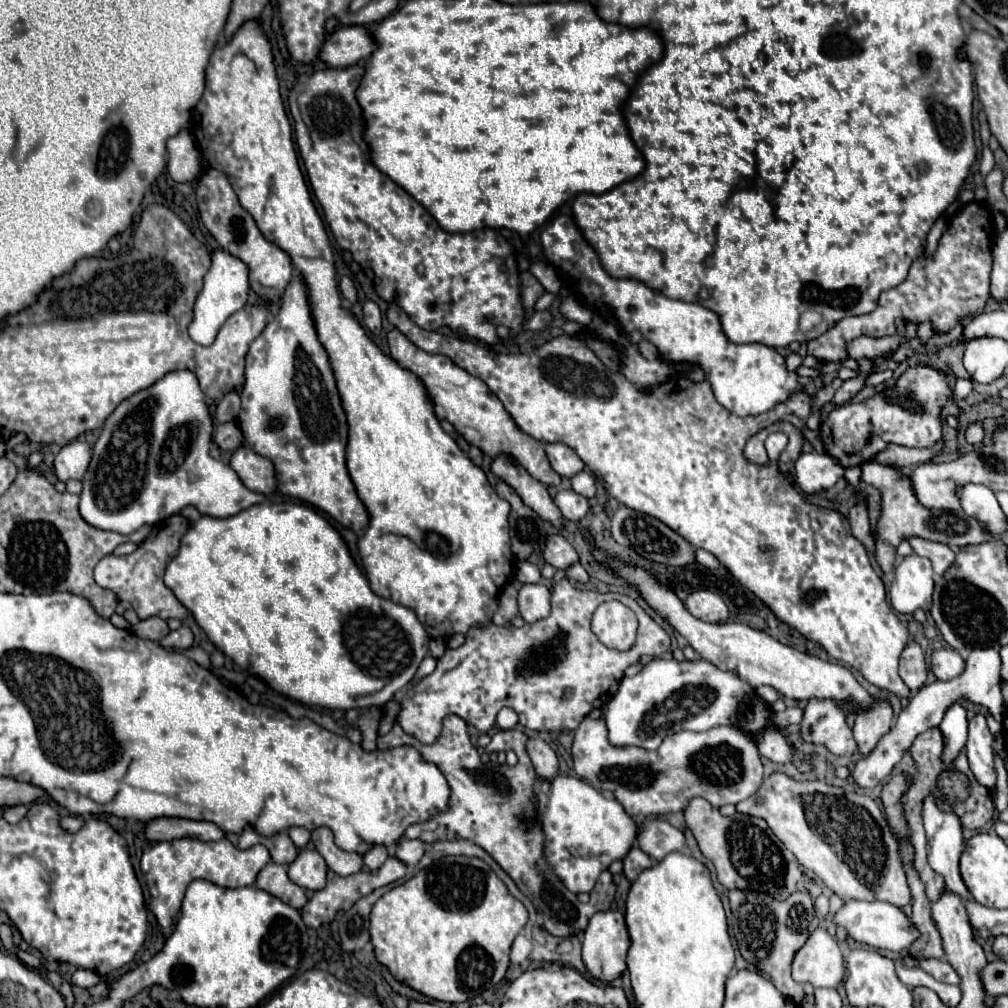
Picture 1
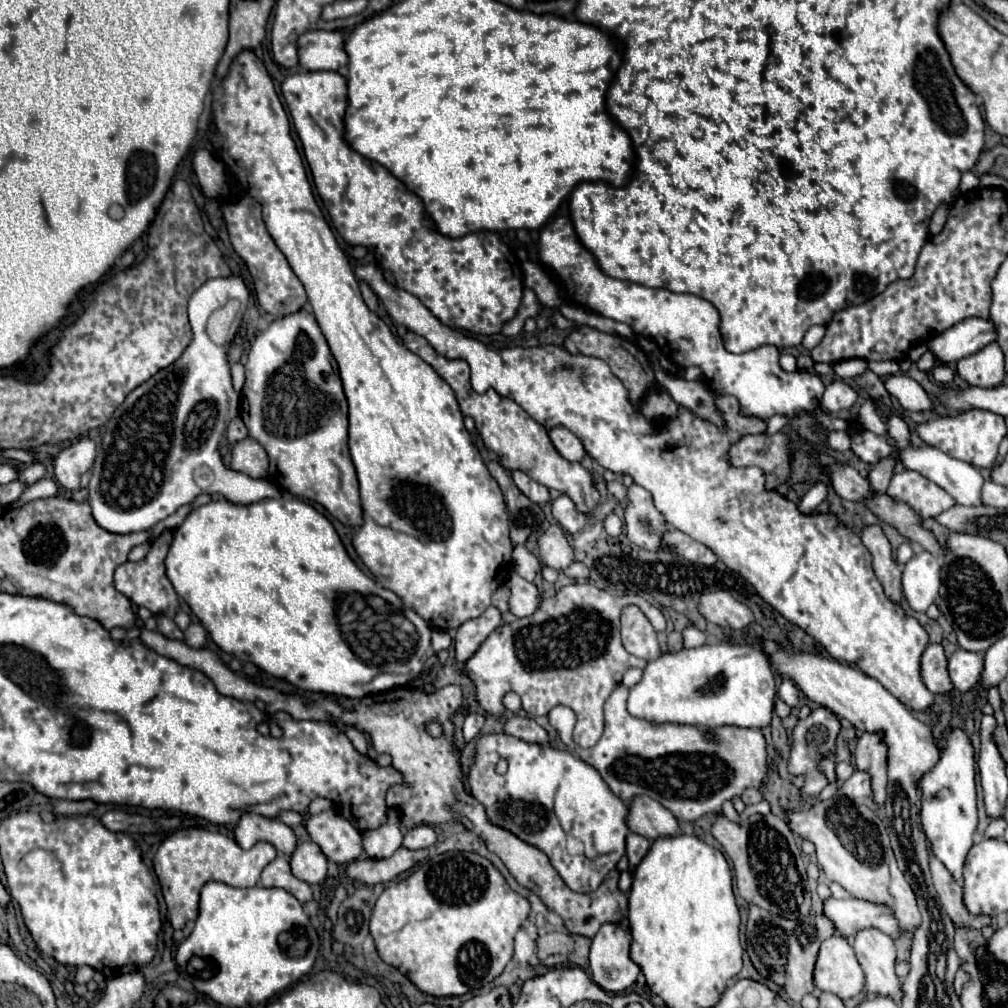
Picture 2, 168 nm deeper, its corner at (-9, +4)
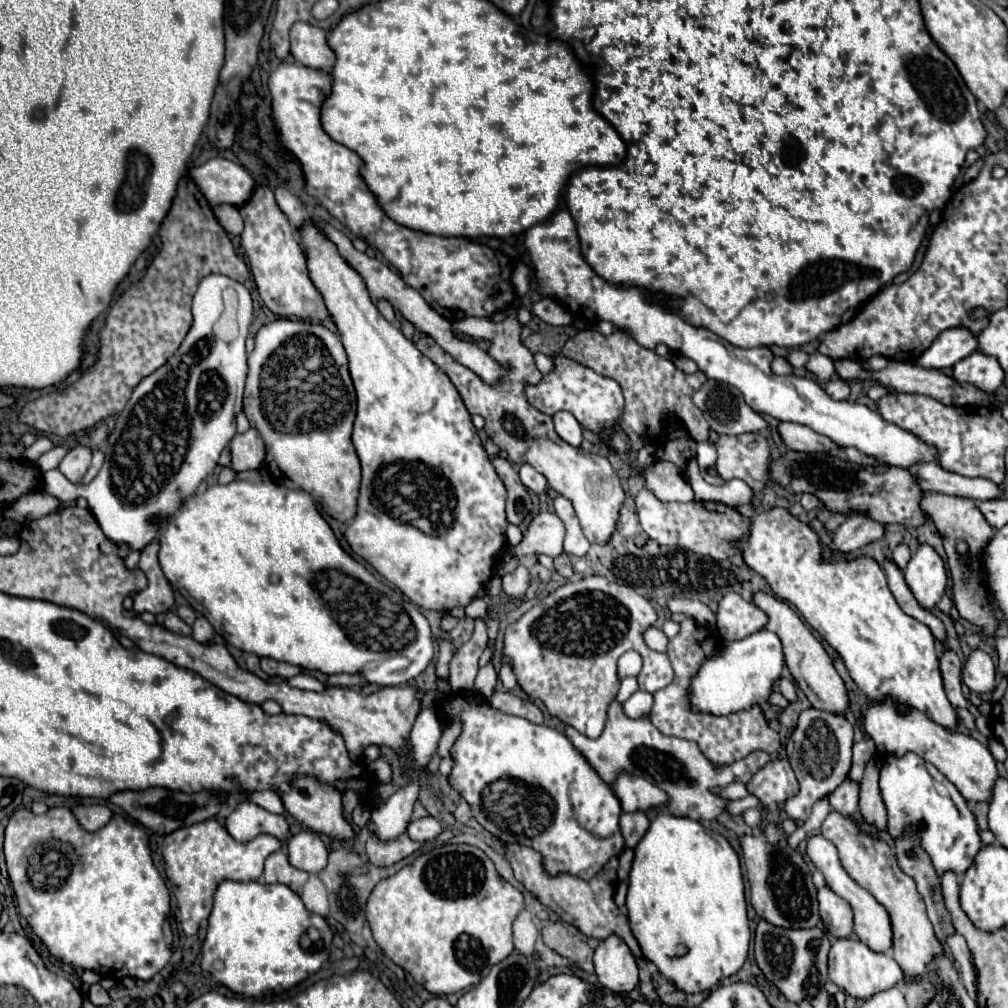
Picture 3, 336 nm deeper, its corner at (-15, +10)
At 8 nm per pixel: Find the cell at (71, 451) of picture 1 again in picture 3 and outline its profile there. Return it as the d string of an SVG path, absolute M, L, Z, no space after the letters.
M75 446L67 452L67 456L59 464L59 472L73 484L79 484L91 464L91 448L89 446Z

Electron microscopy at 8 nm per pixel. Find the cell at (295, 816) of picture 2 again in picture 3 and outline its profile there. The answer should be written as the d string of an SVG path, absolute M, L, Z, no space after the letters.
M255 790L255 792L247 792L245 800L251 800L255 804L259 804L261 808L273 812L273 814L283 814L283 804L279 802L279 796L273 790Z

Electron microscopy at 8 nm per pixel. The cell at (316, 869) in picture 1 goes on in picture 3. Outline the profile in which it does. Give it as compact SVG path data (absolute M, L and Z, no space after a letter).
M311 830L293 834L287 842L287 850L289 850L291 866L299 870L317 874L319 870L323 870L323 866L327 866L327 848L321 842L319 834Z

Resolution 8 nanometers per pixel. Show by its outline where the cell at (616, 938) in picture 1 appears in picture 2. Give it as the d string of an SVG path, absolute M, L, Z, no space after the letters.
M603 924L591 944L591 976L607 992L627 990L641 972L629 956L631 936L621 924Z

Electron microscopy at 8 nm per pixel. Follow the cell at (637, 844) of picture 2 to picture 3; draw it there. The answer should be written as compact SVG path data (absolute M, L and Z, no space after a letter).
M623 812L619 818L619 826L621 826L621 834L625 838L625 846L635 848L639 838L643 838L643 834L647 832L649 826L649 818L645 812Z

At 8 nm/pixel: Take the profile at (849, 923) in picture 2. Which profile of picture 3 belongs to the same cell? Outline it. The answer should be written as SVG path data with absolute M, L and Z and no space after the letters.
M827 886L817 890L817 900L819 900L821 922L823 922L823 928L827 930L827 934L831 934L835 938L849 938L853 932L853 922L851 922L853 914L851 914L851 908L847 906L847 902L843 902L843 898L839 898Z

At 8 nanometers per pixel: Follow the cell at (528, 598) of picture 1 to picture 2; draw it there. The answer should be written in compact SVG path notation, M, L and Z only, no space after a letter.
M511 572L509 580L507 580L507 586L511 590L511 596L509 596L511 614L515 614L519 618L531 616L539 608L541 590L533 582L527 582L517 572Z

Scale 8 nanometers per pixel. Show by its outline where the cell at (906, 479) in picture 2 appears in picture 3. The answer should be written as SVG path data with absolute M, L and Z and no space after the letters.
M787 450L777 460L769 464L769 478L785 488L789 494L813 494L823 506L835 514L861 512L867 518L881 524L901 524L901 526L921 526L927 518L919 510L921 490L905 468L887 468L885 472L869 472L859 464L845 462L843 456L819 454L819 452L795 452Z

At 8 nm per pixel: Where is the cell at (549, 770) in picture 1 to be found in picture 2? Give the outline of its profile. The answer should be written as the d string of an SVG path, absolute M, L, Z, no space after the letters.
M511 716L505 722L505 734L515 736L519 740L525 740L529 744L539 744L545 746L549 744L549 736L545 732L545 728L541 728L535 720L527 718L527 716Z

